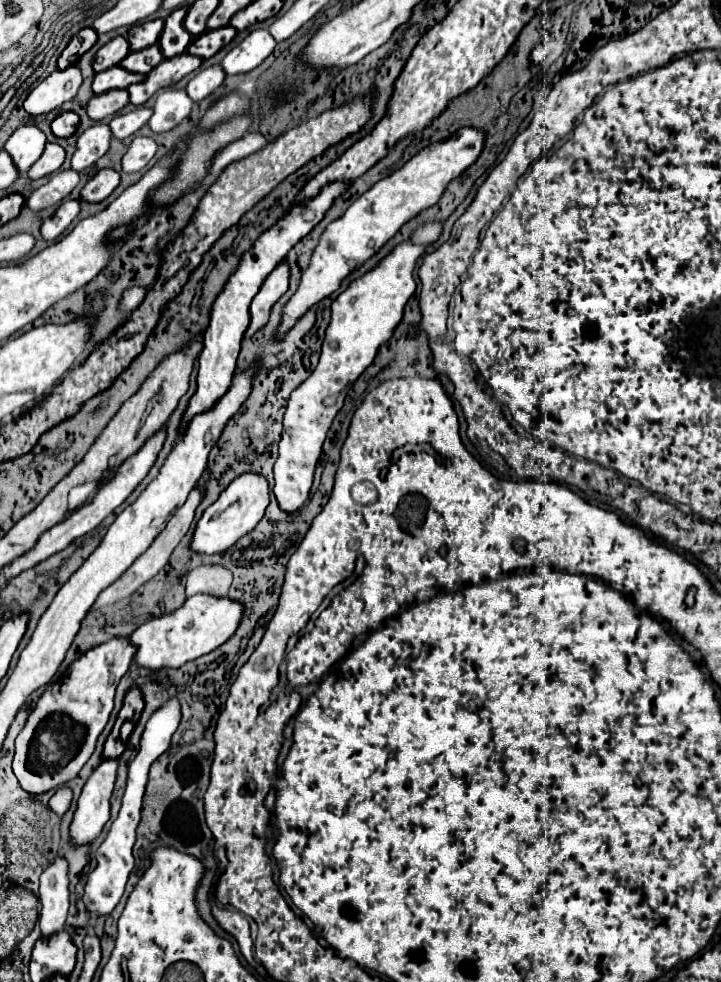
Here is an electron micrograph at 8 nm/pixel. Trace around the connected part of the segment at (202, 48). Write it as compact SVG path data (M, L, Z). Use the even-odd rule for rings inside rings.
M231 26L225 28L217 28L217 30L205 30L203 34L193 38L193 44L189 44L187 52L193 56L201 56L201 58L211 58L213 54L217 54L225 44L229 44L235 38L237 30Z

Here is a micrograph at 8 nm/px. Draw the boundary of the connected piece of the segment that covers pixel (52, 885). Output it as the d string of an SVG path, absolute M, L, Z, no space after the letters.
M57 858L43 874L39 888L39 924L41 936L53 936L65 928L67 908L69 908L69 878L67 878L67 862Z

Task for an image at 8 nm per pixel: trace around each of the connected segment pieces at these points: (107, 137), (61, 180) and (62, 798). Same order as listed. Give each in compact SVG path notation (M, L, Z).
M95 124L89 130L85 130L77 140L77 150L73 154L73 170L81 172L83 168L93 166L107 150L113 134L109 132L107 124Z
M63 170L63 172L57 172L51 176L51 180L37 188L29 198L27 198L27 206L31 210L43 210L43 208L49 208L53 204L59 204L61 200L65 200L71 190L79 184L79 174L73 172L73 170Z
M63 786L63 788L59 788L59 790L51 796L51 800L49 800L49 808L51 808L55 814L65 814L67 808L69 808L69 804L71 804L71 798L73 798L71 788Z

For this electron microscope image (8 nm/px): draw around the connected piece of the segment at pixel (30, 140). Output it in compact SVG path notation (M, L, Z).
M25 124L25 126L19 126L13 132L13 136L5 142L5 150L13 158L17 170L25 174L41 158L45 144L47 144L45 134L37 126Z

